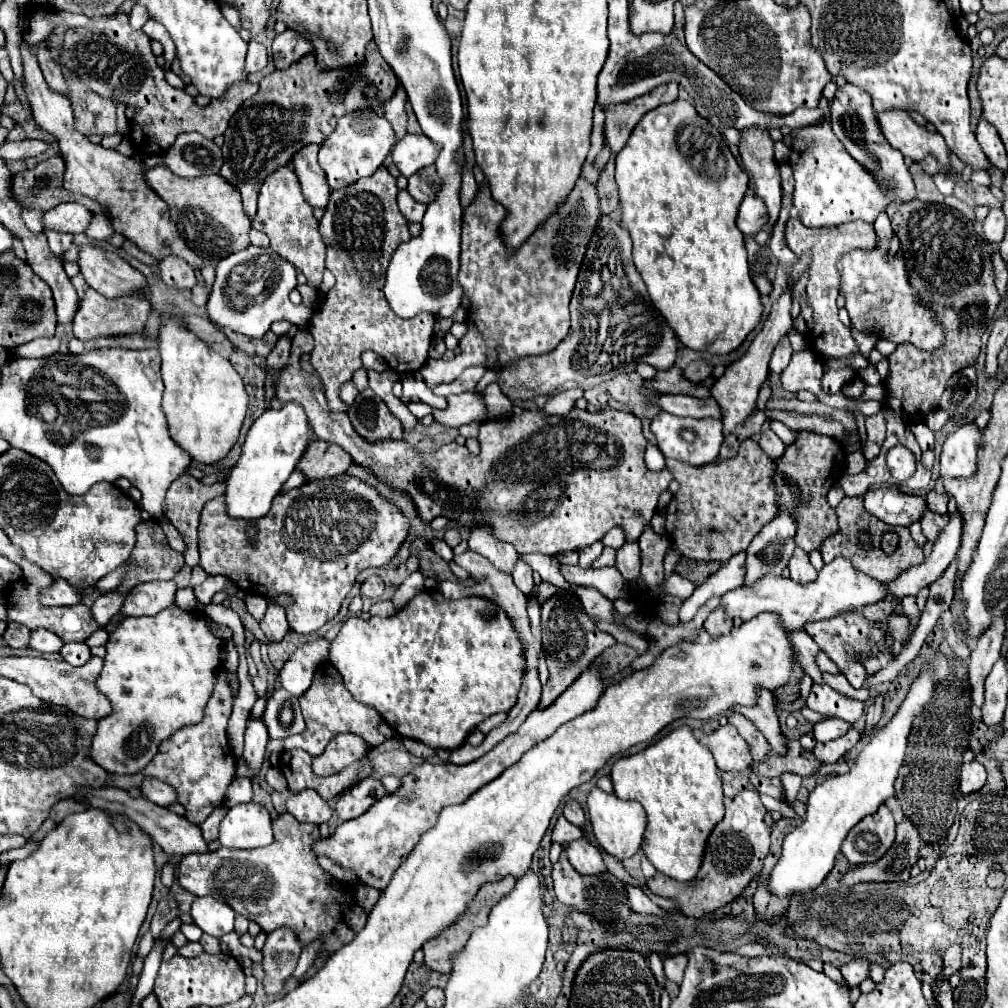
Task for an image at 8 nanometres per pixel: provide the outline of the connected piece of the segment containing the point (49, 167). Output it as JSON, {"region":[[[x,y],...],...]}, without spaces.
{"region":[[[56,155],[44,163],[38,163],[34,169],[18,173],[12,181],[12,191],[16,199],[20,199],[24,207],[32,207],[40,211],[48,211],[60,203],[74,201],[74,203],[82,203],[88,209],[92,209],[92,213],[108,215],[106,207],[98,205],[94,199],[80,197],[80,193],[72,193],[64,189],[62,185],[64,165],[66,165],[64,159]]]}

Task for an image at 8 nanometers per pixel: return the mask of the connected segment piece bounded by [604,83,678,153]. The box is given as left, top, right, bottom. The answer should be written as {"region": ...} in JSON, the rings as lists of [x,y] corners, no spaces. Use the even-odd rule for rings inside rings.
{"region":[[[668,83],[668,85],[660,85],[660,87],[652,89],[650,93],[642,95],[642,97],[636,97],[624,105],[612,105],[606,111],[606,125],[604,125],[604,135],[606,135],[606,143],[608,143],[610,151],[618,153],[624,149],[632,129],[644,117],[644,113],[648,113],[656,105],[674,101],[676,97],[678,97],[678,85]]]}

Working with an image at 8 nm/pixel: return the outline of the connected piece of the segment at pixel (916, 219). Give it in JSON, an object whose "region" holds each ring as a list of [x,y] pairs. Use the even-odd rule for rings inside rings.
{"region":[[[912,199],[912,201],[894,201],[892,205],[888,205],[888,217],[892,221],[892,229],[900,239],[900,253],[906,265],[906,273],[908,273],[908,283],[912,285],[912,289],[916,289],[918,293],[918,303],[930,309],[932,317],[936,317],[936,321],[944,327],[944,335],[946,335],[946,343],[942,347],[938,347],[936,351],[922,351],[918,347],[914,347],[912,343],[902,343],[898,345],[898,349],[888,357],[890,359],[890,373],[886,377],[886,403],[882,405],[882,411],[878,415],[872,415],[865,418],[866,441],[864,456],[867,461],[874,459],[880,452],[882,443],[886,439],[886,415],[894,415],[898,419],[902,419],[904,423],[912,424],[922,421],[922,415],[926,415],[924,411],[932,413],[938,405],[940,405],[940,397],[946,389],[948,379],[964,365],[974,365],[980,353],[980,337],[986,331],[984,329],[984,321],[990,321],[996,305],[1002,301],[996,285],[994,285],[994,267],[990,261],[990,253],[988,249],[982,253],[982,271],[980,271],[980,245],[988,245],[986,241],[982,241],[982,237],[974,231],[974,225],[968,217],[964,217],[964,213],[944,205],[944,203],[924,203],[920,199]]]}

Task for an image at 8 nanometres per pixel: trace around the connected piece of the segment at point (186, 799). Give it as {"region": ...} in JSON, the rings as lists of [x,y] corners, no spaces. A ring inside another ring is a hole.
{"region":[[[218,669],[218,677],[214,683],[214,691],[206,703],[204,717],[200,723],[180,727],[172,737],[160,743],[156,757],[150,761],[146,769],[136,775],[114,775],[112,785],[128,791],[130,787],[142,785],[144,777],[156,777],[178,791],[178,803],[186,807],[186,819],[192,823],[202,823],[214,807],[222,805],[226,789],[236,777],[236,757],[228,745],[226,725],[232,713],[232,695],[228,691],[226,669]]]}

